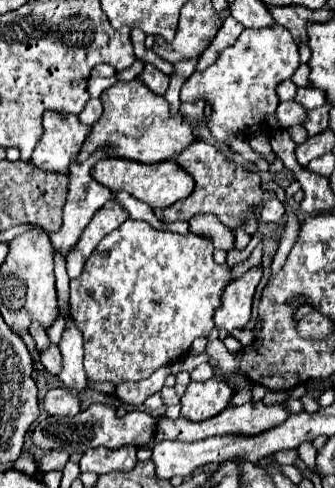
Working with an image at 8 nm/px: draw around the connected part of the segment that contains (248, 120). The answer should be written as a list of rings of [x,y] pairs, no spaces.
[[[277,23],[273,27],[267,27],[267,31],[243,31],[233,47],[227,47],[219,59],[207,67],[205,71],[195,71],[187,83],[183,83],[181,89],[181,101],[209,101],[213,105],[213,115],[207,121],[209,131],[213,137],[221,143],[227,145],[227,135],[237,133],[237,131],[249,131],[249,133],[275,133],[277,131],[277,121],[275,121],[275,109],[279,103],[279,97],[275,93],[277,83],[289,79],[295,69],[299,67],[299,51],[295,41],[291,39],[291,33],[285,27],[279,27]]]

